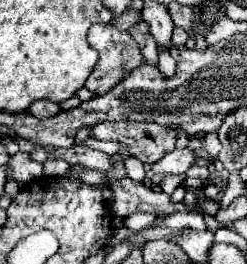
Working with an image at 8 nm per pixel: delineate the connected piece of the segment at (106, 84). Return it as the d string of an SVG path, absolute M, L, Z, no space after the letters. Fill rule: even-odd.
M94 24L88 30L88 42L94 50L98 50L98 62L86 80L86 88L94 94L108 92L142 60L132 36L112 28L110 24Z

